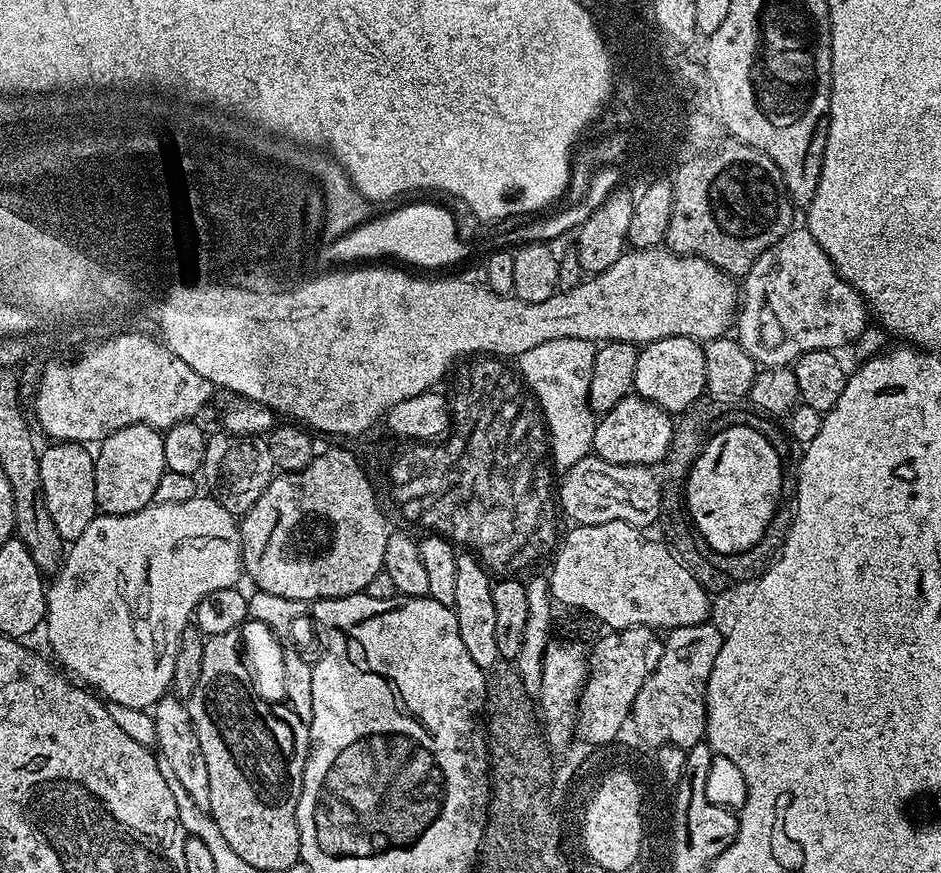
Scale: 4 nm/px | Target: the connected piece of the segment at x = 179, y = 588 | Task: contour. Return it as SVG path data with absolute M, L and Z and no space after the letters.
M198 494L186 502L153 502L125 516L97 514L80 537L71 541L55 573L56 581L53 584L51 581L46 592L46 629L51 655L77 681L95 690L105 701L151 709L171 687L180 639L193 623L198 602L210 590L237 587L243 572L244 549L237 517L211 495Z

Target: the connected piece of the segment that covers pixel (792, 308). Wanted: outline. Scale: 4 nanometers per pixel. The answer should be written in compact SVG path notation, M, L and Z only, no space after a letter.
M796 226L786 233L778 242L774 242L774 246L770 246L761 256L756 259L752 271L748 273L742 284L742 303L738 308L738 315L734 321L734 336L740 341L740 345L746 350L746 354L750 354L750 358L756 361L757 365L764 368L786 368L796 363L796 359L802 354L806 354L810 350L840 350L847 340L856 340L864 332L864 327L870 324L870 309L864 302L858 289L852 287L848 281L842 279L836 272L835 266L830 262L830 258L822 250L822 246L818 246L818 242L814 238L814 234L810 234L807 227Z

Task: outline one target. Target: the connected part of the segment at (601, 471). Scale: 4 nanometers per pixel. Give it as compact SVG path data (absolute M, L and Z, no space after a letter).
M590 454L574 466L563 469L558 480L558 508L572 519L573 525L594 526L606 522L626 522L643 526L652 524L662 516L662 506L654 506L654 500L646 498L646 492L640 492L640 471L643 464L615 464L606 462L602 457Z

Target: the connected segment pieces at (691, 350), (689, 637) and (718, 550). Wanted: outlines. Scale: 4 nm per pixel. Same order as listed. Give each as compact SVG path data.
M685 336L662 338L639 349L638 366L634 370L632 387L635 395L654 402L669 414L684 414L706 392L706 358L704 344Z
M712 622L674 628L663 637L662 658L632 703L640 728L650 740L657 740L660 745L676 744L689 750L705 739L708 731L706 686L724 638L725 633L719 632Z
M736 427L733 432L724 432L723 438L717 438L709 444L708 452L705 456L700 460L700 465L697 467L692 467L688 472L688 477L686 481L686 491L692 496L692 507L687 510L687 515L692 518L692 524L697 528L695 531L698 533L699 539L701 541L704 540L709 549L713 553L719 554L721 556L732 556L736 550L739 549L750 549L758 542L758 537L762 534L762 530L766 528L769 521L772 520L772 500L776 499L776 484L783 487L786 483L782 477L780 477L780 473L785 469L782 468L779 472L776 472L776 466L782 462L782 457L775 452L774 446L771 445L771 442L768 441L763 434L761 434L758 430L754 432L748 432L744 429L744 427Z

